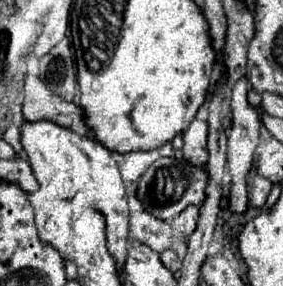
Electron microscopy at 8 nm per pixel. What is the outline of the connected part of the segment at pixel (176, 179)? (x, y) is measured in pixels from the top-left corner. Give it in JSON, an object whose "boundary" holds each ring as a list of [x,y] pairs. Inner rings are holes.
{"boundary":[[[157,159],[141,177],[135,197],[143,203],[145,211],[151,215],[167,221],[179,215],[187,205],[199,205],[205,199],[205,185],[207,185],[207,173],[205,169],[197,169],[189,165],[187,161],[177,161],[177,159]],[[199,185],[201,185],[201,195],[199,195]]]}

